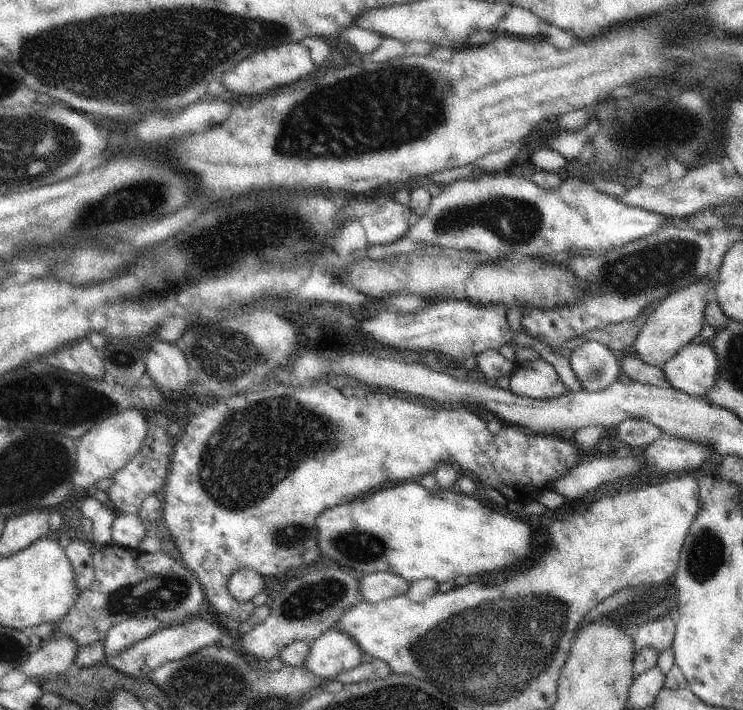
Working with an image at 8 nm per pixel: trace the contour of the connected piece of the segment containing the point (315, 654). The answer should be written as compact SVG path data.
M330 629L310 646L303 667L324 680L331 680L362 664L364 652L360 644L342 630Z

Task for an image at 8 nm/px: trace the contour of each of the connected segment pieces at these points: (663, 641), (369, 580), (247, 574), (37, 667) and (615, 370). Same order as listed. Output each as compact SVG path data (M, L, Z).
M668 612L664 616L656 616L654 620L648 620L640 624L634 631L634 654L637 655L642 648L652 646L658 653L671 648L675 633L674 614Z
M385 572L363 574L362 580L358 582L358 588L360 588L360 594L364 596L364 601L371 603L405 595L410 590L410 586L412 583L404 580L402 576Z
M252 568L236 571L227 584L229 595L240 604L250 604L251 600L266 588L264 575Z
M51 637L48 644L32 652L29 659L19 668L30 679L46 679L49 675L70 673L80 646L70 637Z
M586 341L574 348L569 361L582 388L588 392L600 392L623 378L618 358L600 342Z

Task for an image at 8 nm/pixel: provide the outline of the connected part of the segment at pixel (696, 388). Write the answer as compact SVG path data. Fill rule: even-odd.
M698 340L681 348L661 369L674 390L702 397L716 384L718 356L710 341Z

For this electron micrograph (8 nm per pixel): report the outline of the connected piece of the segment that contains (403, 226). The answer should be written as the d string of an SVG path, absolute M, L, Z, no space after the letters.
M391 198L384 202L380 210L366 214L358 221L364 228L368 243L373 247L392 244L400 240L410 230L414 219L409 206L398 204Z

